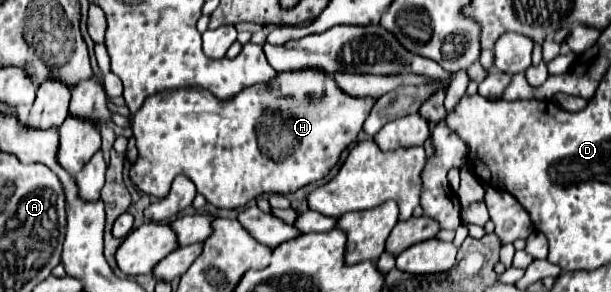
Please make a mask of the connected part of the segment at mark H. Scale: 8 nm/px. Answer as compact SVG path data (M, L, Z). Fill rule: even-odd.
M304 70L304 72L286 72L286 74L280 74L274 84L256 84L256 86L250 86L242 92L238 92L238 98L228 98L228 100L220 100L220 98L214 98L214 94L210 94L210 90L204 90L200 86L192 86L192 88L178 88L178 90L166 90L166 92L158 92L158 94L152 94L150 98L146 98L146 102L142 104L142 110L138 110L136 114L130 114L130 128L134 132L136 139L136 147L138 149L138 160L136 164L132 166L130 170L130 180L138 186L138 190L142 190L144 194L148 196L156 196L156 198L164 198L168 192L170 192L170 184L174 180L176 174L184 174L188 176L198 192L214 206L218 208L244 208L246 204L250 204L256 196L262 196L262 194L288 194L288 192L296 192L300 186L308 184L308 182L314 182L314 180L320 180L324 178L332 166L338 162L340 154L348 148L350 142L356 140L358 132L362 130L362 124L366 120L366 110L370 114L372 110L372 104L374 100L372 98L352 98L352 96L346 96L344 92L338 90L336 82L328 76L328 74L322 74L322 72L316 72L316 70ZM258 126L260 130L260 148L258 150L258 136L254 140L254 128Z

